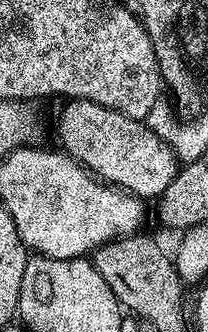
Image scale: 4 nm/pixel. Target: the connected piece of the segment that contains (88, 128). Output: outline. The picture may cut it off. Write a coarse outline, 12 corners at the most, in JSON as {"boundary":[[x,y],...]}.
{"boundary":[[92,101],[59,113],[62,152],[158,199],[181,165],[143,121]]}

